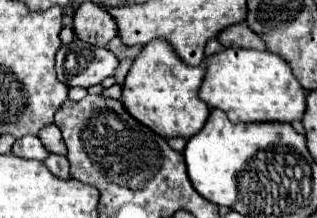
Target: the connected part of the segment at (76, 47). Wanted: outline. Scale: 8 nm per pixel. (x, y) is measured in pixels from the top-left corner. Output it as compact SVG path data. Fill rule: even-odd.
M82 39L62 45L56 53L56 71L68 87L98 85L118 69L116 55L106 47L94 47Z

